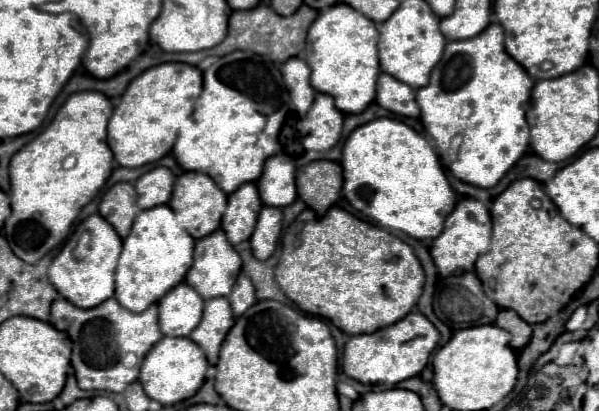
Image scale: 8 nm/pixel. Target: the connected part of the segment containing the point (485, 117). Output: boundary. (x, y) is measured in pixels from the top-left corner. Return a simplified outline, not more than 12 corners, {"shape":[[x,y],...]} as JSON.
{"shape":[[499,24],[417,90],[443,166],[493,188],[529,148],[535,82]]}

